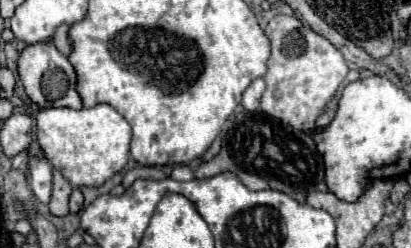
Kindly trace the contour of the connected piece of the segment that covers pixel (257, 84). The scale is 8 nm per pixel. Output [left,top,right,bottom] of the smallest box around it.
[242,79,264,111]

